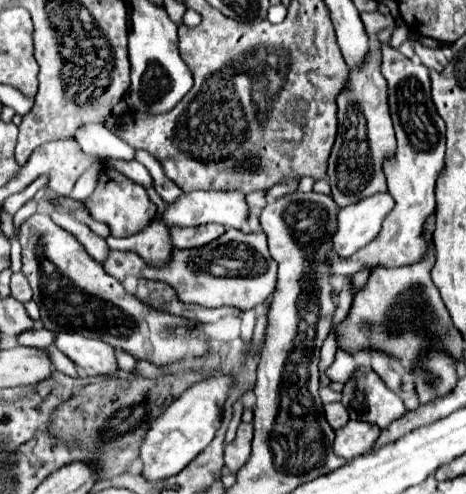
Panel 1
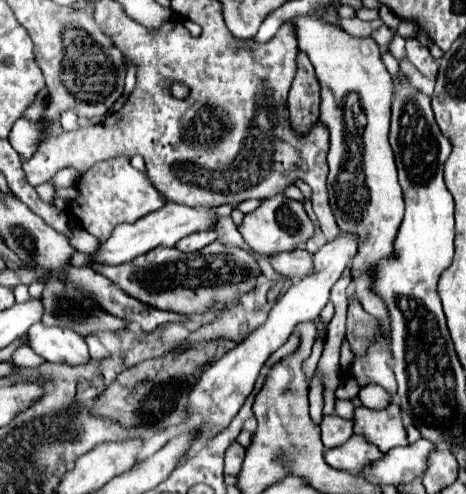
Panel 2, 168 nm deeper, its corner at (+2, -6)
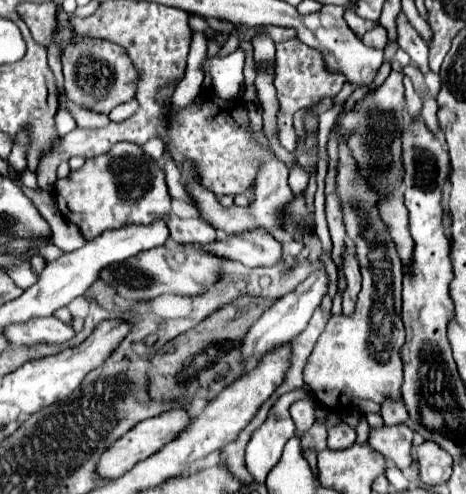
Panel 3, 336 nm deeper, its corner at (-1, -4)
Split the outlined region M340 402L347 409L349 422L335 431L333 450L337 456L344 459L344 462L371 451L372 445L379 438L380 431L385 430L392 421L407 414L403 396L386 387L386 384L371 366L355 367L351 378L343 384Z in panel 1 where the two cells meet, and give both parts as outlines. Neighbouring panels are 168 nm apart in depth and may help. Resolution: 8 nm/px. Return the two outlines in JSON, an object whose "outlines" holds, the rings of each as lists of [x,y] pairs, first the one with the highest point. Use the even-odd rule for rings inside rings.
{"outlines":[[[[371,366],[355,367],[351,378],[343,384],[340,402],[342,406],[346,407],[349,419],[370,422],[378,425],[381,430],[385,430],[392,421],[398,420],[398,418],[407,414],[403,396],[386,387],[386,384]]],[[[351,420],[335,431],[333,450],[344,462],[353,460],[361,454],[371,451],[379,438],[381,429],[370,422]]]]}

